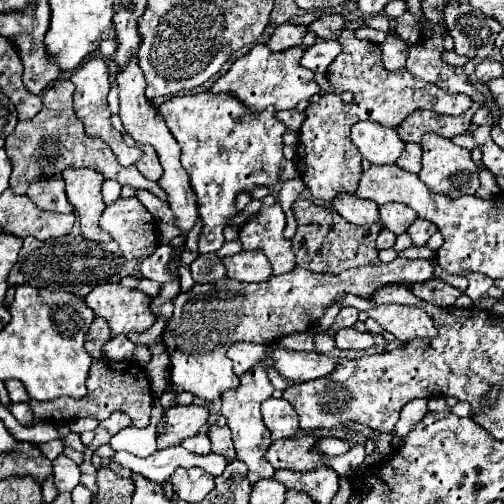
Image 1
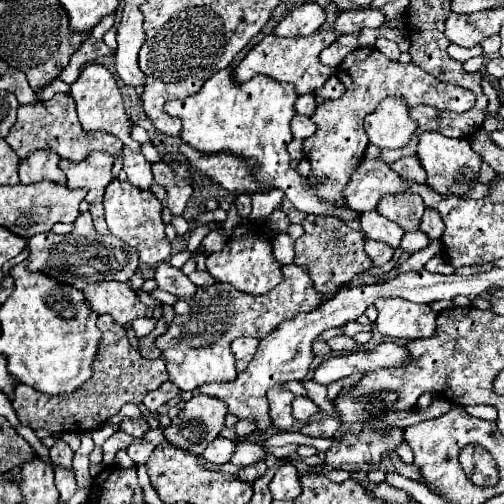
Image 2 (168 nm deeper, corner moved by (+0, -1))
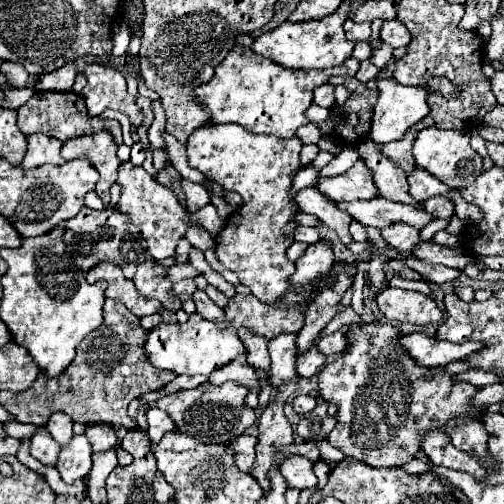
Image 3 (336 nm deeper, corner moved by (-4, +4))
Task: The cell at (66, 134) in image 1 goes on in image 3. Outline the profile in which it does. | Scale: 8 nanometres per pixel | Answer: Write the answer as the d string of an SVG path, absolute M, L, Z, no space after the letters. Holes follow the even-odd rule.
M36 91L30 101L26 101L18 109L18 127L24 135L32 133L48 133L48 135L60 135L60 141L68 141L72 137L96 133L100 129L110 129L114 135L114 141L122 145L122 129L116 119L104 121L100 117L88 117L88 109L84 105L84 99L72 91L58 93L58 91Z

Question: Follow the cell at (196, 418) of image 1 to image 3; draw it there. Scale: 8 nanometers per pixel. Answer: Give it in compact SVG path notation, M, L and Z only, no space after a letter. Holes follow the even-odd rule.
M232 381L220 387L204 383L194 389L172 393L168 397L166 413L176 421L182 433L204 443L224 443L224 441L232 441L240 437L256 421L254 409L244 405L246 395L248 395L248 389L244 389L242 385L232 385Z

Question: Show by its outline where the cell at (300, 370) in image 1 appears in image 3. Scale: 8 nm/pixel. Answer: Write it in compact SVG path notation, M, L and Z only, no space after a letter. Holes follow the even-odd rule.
M424 333L404 335L400 339L400 345L416 359L418 365L424 367L444 367L448 363L462 361L484 349L484 343L480 341L450 343L450 341L440 341L436 337L428 337Z

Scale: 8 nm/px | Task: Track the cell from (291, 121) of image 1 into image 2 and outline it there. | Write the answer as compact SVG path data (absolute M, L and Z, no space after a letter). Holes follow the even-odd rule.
M304 94L304 96L298 96L298 100L296 100L296 114L312 116L312 114L314 114L314 108L316 108L314 94Z

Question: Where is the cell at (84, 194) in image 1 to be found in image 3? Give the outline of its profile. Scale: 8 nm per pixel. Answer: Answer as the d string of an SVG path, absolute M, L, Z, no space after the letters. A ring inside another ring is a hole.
M102 129L100 133L76 137L62 145L62 157L66 161L80 157L80 155L88 155L94 161L94 165L100 173L100 179L98 179L94 191L100 195L100 199L104 201L106 207L110 205L110 187L116 183L116 173L120 167L116 149L118 149L118 145L116 145L112 133L108 133L108 129Z

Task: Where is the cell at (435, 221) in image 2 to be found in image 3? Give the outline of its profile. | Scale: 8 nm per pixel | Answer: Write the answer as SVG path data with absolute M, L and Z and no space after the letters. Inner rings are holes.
M430 197L424 201L424 209L436 219L450 219L454 215L454 201L450 197Z

